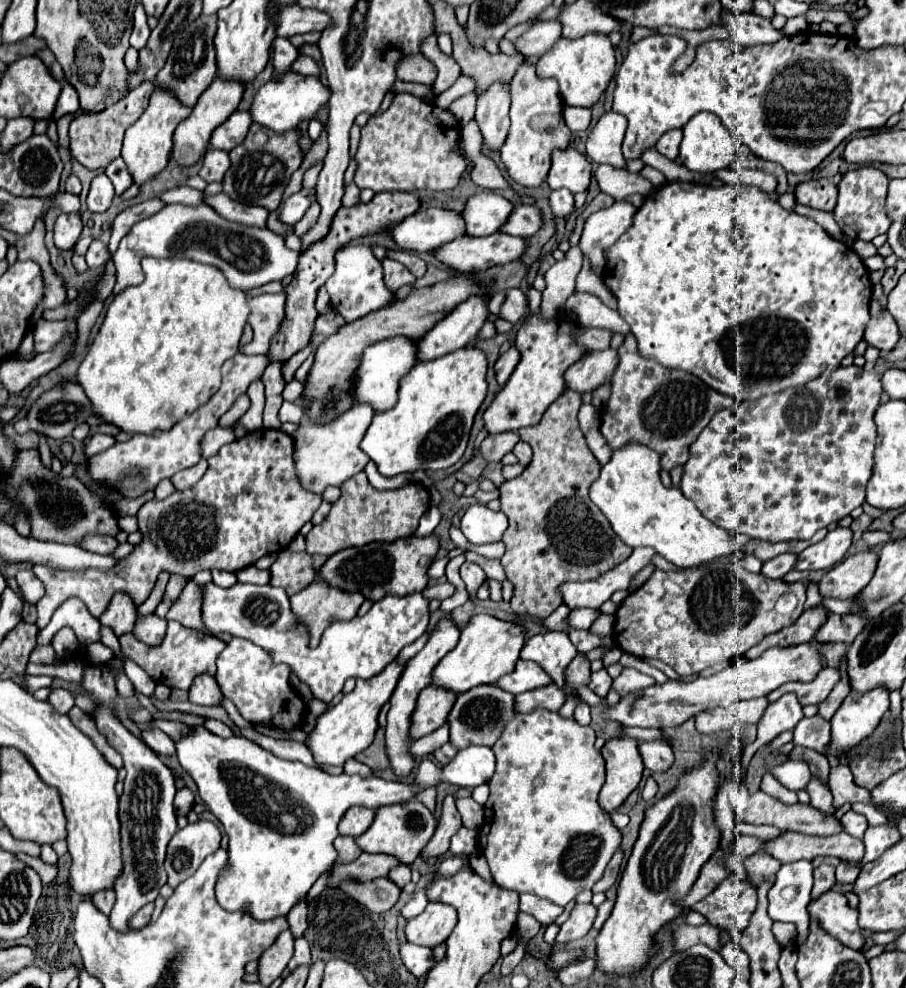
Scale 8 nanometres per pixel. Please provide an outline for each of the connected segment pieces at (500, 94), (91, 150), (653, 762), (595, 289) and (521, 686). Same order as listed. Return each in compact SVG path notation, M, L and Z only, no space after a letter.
M493 84L487 94L477 100L475 122L483 134L483 146L499 152L509 134L509 86Z
M141 82L119 104L115 104L115 108L107 108L107 112L101 112L99 116L75 114L69 124L69 152L71 152L71 156L89 170L107 168L115 158L121 156L123 134L125 134L127 126L143 114L153 90L155 90L155 86L151 82Z
M639 742L643 764L651 772L665 772L673 764L673 750L667 742Z
M583 255L582 269L576 279L575 290L594 294L609 308L617 309L615 296L603 282L602 275L597 275L591 270L590 261L585 255Z
M519 660L515 670L507 676L501 676L495 686L509 692L509 694L521 694L521 692L529 692L541 686L551 684L551 678L539 668L539 664L531 664L525 660Z

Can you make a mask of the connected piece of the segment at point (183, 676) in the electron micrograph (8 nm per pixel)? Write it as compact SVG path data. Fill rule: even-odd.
M169 622L167 636L159 648L151 648L143 644L135 634L127 634L119 638L121 650L125 656L129 656L135 664L139 664L155 682L165 684L169 688L179 688L179 690L189 690L191 680L197 674L215 674L215 658L219 652L225 648L225 642L209 636L209 634L199 634L191 628L183 628L179 622Z

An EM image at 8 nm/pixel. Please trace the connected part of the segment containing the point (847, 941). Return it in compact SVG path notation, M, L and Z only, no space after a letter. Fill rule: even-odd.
M833 890L823 894L819 900L813 900L809 916L819 920L821 928L837 936L845 946L859 952L865 948L865 934L857 924L859 910L851 908L843 894Z

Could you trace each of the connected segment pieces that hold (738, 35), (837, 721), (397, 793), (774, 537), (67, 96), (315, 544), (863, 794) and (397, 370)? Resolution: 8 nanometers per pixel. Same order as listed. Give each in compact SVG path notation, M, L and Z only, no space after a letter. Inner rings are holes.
M723 12L723 24L733 32L735 40L741 46L763 46L763 44L775 44L783 36L777 32L769 20L757 16L757 14L743 14L735 16L731 12Z
M879 686L871 692L849 692L835 716L831 718L831 746L829 750L839 756L843 750L857 746L879 724L889 710L889 690Z
M197 726L179 740L177 758L183 770L195 780L201 800L219 818L229 836L227 866L215 886L217 900L225 910L243 910L259 922L287 916L305 898L315 880L335 864L337 850L333 848L333 840L339 836L337 824L353 804L377 810L385 804L411 800L417 786L433 786L445 780L475 788L489 782L495 772L491 748L469 746L459 750L455 760L445 768L423 760L415 784L389 782L375 774L367 778L357 774L331 776L319 768L277 758L241 736L219 738L203 726ZM271 822L283 822L283 828L271 826Z
M847 366L847 368L837 368L823 372L815 380L787 388L783 392L777 392L775 396L763 396L757 400L741 400L735 402L731 408L719 410L713 420L703 428L703 432L697 436L697 440L689 448L689 460L683 466L683 478L681 478L681 492L699 508L699 512L711 520L715 526L729 530L729 532L739 532L747 534L757 540L767 540L767 542L789 542L789 540L809 540L819 528L827 528L831 522L839 522L841 518L849 516L853 508L861 506L865 502L865 486L871 476L871 466L873 466L873 448L875 448L875 422L873 414L879 406L881 398L881 380L877 374L867 372L859 366Z
M65 84L61 90L61 96L57 100L55 112L53 112L53 120L59 120L61 116L73 114L79 110L79 98L75 96L75 88L71 88L71 84Z
M359 472L357 478L347 480L341 488L343 494L331 506L329 516L319 526L313 526L305 538L309 554L333 556L343 548L363 546L369 542L393 542L399 538L407 538L417 530L419 518L429 508L429 494L419 484L409 484L405 488L391 490L391 492L379 492L371 488L365 474Z
M841 760L835 768L829 770L829 790L833 792L835 808L841 808L845 802L849 802L849 804L853 804L853 802L871 804L869 790L865 790L853 782L847 760Z
M391 338L375 348L367 348L361 358L359 366L355 372L355 384L357 384L357 394L355 394L355 404L369 404L375 412L385 412L395 406L397 400L397 388L399 380L415 366L415 342L413 340L399 340Z

